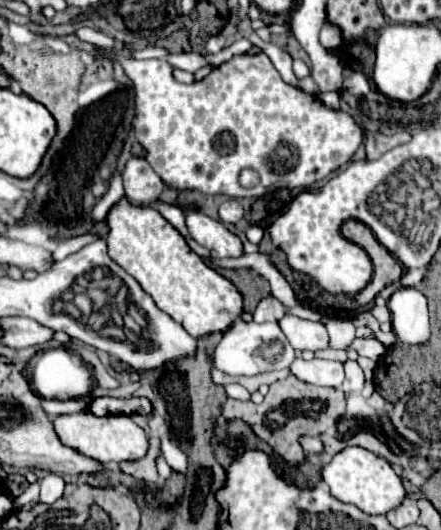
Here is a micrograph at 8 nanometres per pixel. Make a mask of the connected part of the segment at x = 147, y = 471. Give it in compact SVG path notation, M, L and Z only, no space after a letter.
M152 446L144 460L136 460L136 462L122 462L122 464L120 464L120 468L122 468L122 472L126 472L126 474L130 474L130 476L138 478L138 480L144 480L144 482L148 482L148 484L156 484L156 480L158 480L158 472L156 472L156 458L158 458L158 454L162 454L162 452L160 452L160 448L158 448L158 446Z

